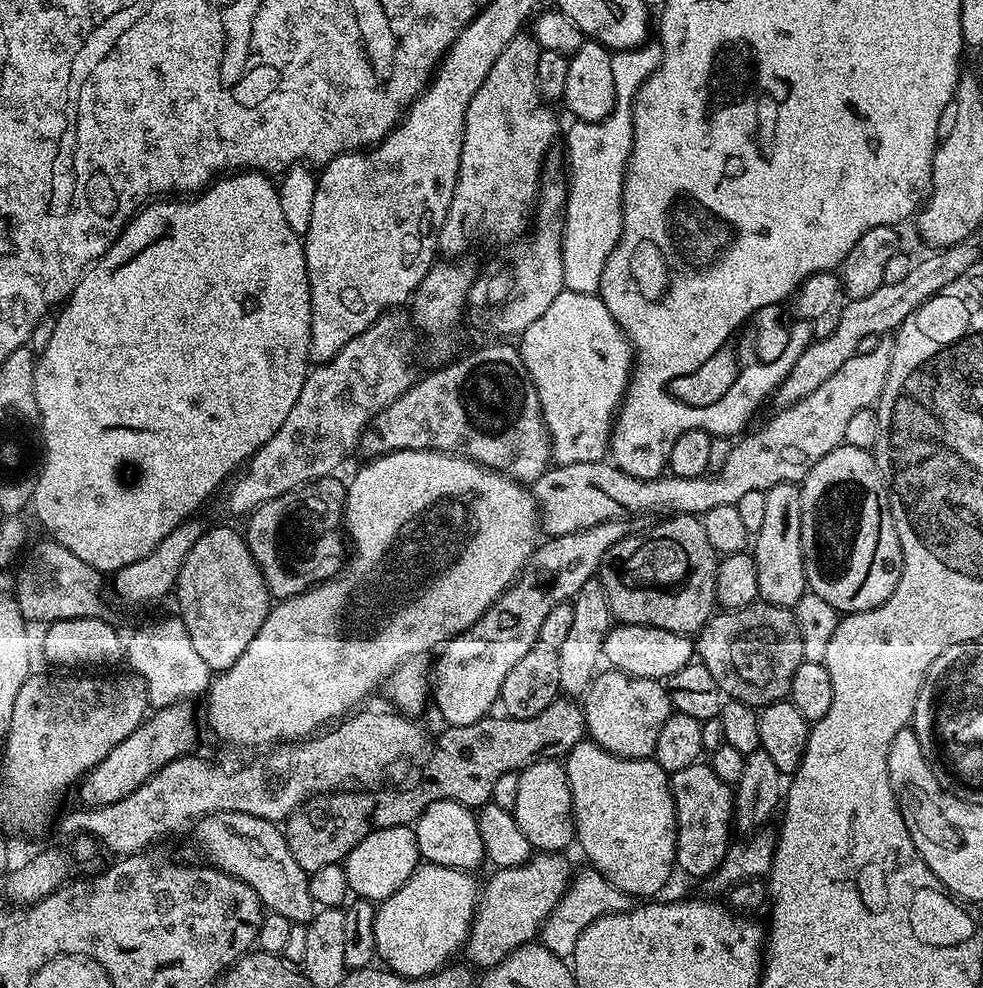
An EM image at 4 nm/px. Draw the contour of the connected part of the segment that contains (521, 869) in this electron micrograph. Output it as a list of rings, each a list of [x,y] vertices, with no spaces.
[[[536,852],[531,860],[522,866],[510,866],[509,868],[496,868],[493,876],[489,878],[488,885],[483,885],[476,901],[476,913],[472,915],[472,929],[468,931],[468,938],[464,941],[462,949],[469,965],[480,970],[487,970],[500,964],[514,950],[518,950],[524,944],[533,943],[539,937],[540,928],[546,917],[552,913],[554,906],[564,897],[564,891],[574,875],[574,867],[567,860],[567,855],[559,852]]]

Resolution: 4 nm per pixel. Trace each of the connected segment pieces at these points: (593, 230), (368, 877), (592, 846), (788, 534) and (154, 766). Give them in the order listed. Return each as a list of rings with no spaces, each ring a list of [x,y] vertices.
[[[645,42],[639,48],[619,49],[612,57],[616,108],[598,122],[576,120],[569,128],[567,125],[568,201],[564,207],[562,238],[562,266],[564,287],[567,291],[595,293],[599,289],[602,270],[622,234],[624,173],[634,142],[632,105],[636,93],[658,67],[660,67],[659,43]]]
[[[407,824],[375,828],[343,861],[344,873],[348,879],[348,890],[353,897],[361,900],[379,902],[390,898],[390,894],[398,891],[414,874],[420,863],[420,851],[415,831]]]
[[[585,738],[580,741],[578,746],[574,746],[574,750],[570,750],[566,757],[566,767],[568,770],[568,785],[570,786],[570,794],[572,795],[572,815],[576,822],[575,839],[580,840],[580,848],[588,855],[587,863],[595,868],[597,872],[601,872],[606,879],[614,886],[618,886],[618,890],[625,892],[627,896],[633,898],[656,898],[660,891],[668,884],[668,879],[674,873],[674,865],[676,863],[676,807],[674,806],[674,798],[672,797],[672,785],[670,783],[669,773],[662,770],[662,766],[658,766],[655,758],[646,760],[627,760],[621,756],[610,754],[605,748],[599,748],[598,745],[592,743],[591,739]]]
[[[779,484],[766,492],[766,515],[762,530],[754,533],[754,555],[758,566],[759,599],[765,604],[795,609],[804,597],[804,555],[802,554],[802,498],[800,484]]]
[[[188,702],[171,704],[165,708],[155,709],[102,762],[95,764],[84,775],[78,785],[80,800],[85,809],[101,808],[107,804],[118,802],[126,798],[126,794],[134,794],[142,782],[146,782],[162,766],[166,766],[171,760],[177,760],[179,756],[189,755],[196,744],[196,716],[192,713],[193,705]]]

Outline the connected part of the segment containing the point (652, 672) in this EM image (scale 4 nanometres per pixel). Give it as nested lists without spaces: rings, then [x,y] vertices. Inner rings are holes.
[[[617,623],[604,639],[603,659],[609,669],[664,682],[668,677],[678,674],[682,666],[693,663],[694,640],[691,635],[651,628],[648,624]]]

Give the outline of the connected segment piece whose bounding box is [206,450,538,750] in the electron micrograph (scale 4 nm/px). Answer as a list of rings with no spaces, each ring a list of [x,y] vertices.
[[[398,450],[369,459],[367,463],[368,465],[358,469],[356,477],[352,481],[348,480],[346,484],[347,496],[342,528],[347,539],[352,539],[352,557],[347,557],[346,563],[336,576],[316,583],[288,600],[273,603],[269,607],[266,622],[262,622],[262,630],[258,630],[258,634],[254,634],[250,641],[250,646],[242,650],[242,658],[238,658],[238,662],[234,662],[230,670],[219,673],[209,684],[206,693],[208,724],[218,739],[225,740],[228,744],[237,744],[240,748],[264,750],[281,742],[303,742],[319,733],[325,726],[335,725],[349,714],[355,713],[363,705],[360,703],[379,684],[381,687],[406,661],[419,657],[419,652],[428,652],[431,648],[439,649],[447,640],[478,622],[484,611],[516,583],[528,562],[528,557],[537,547],[538,509],[531,491],[521,481],[511,480],[509,476],[503,476],[493,468],[475,464],[467,456],[457,456],[455,452]]]

